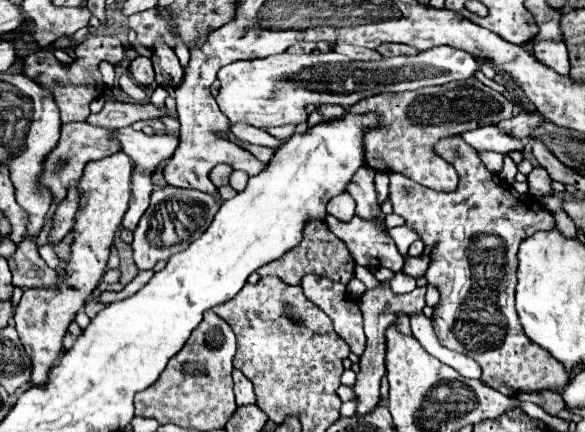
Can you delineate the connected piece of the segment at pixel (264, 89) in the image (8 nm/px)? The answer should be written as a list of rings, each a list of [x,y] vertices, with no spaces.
[[[433,47],[413,57],[393,57],[381,63],[363,63],[339,57],[339,53],[309,53],[289,55],[279,53],[265,59],[235,61],[221,67],[221,91],[217,95],[219,109],[231,119],[231,123],[247,123],[259,129],[279,127],[287,123],[301,123],[308,119],[305,107],[321,103],[339,103],[351,107],[357,101],[379,93],[401,93],[409,89],[421,89],[427,85],[441,85],[449,81],[463,81],[473,77],[479,69],[477,55],[469,55],[459,47]]]

